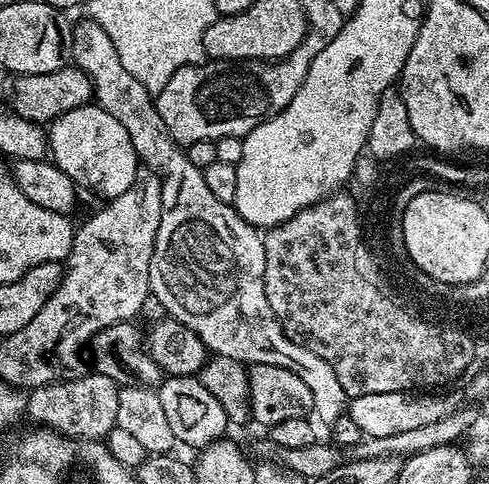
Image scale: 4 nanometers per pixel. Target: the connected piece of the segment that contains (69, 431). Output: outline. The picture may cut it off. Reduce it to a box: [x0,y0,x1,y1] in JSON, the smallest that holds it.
[25,372,121,441]

